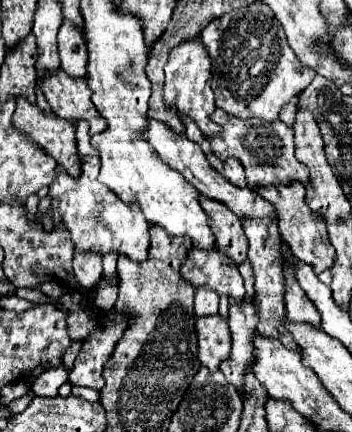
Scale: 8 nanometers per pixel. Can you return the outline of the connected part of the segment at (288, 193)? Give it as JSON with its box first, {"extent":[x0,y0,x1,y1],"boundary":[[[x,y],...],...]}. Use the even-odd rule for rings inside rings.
{"extent":[256,183,336,273],"boundary":[[[290,183],[288,187],[258,187],[256,193],[270,201],[276,207],[278,219],[280,219],[280,235],[284,239],[284,243],[288,243],[290,251],[296,253],[296,257],[300,261],[306,261],[308,265],[314,265],[314,271],[320,273],[328,267],[332,267],[336,255],[332,251],[332,245],[328,243],[328,231],[324,231],[324,219],[320,219],[320,215],[316,215],[304,201],[304,187],[300,187],[300,183]]]}

